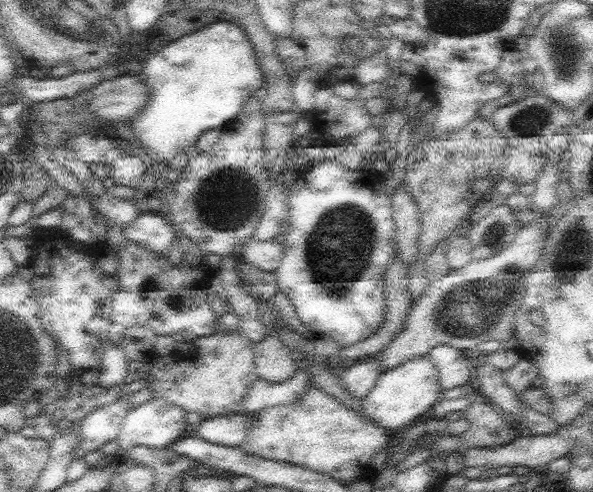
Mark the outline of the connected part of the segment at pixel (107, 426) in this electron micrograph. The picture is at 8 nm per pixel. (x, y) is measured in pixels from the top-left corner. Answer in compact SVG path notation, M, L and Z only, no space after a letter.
M127 395L127 399L119 397L115 403L91 411L81 421L81 443L75 449L73 457L89 455L91 451L101 449L107 441L117 439L119 427L121 427L123 419L125 419L125 413L131 409L129 397L131 395Z

